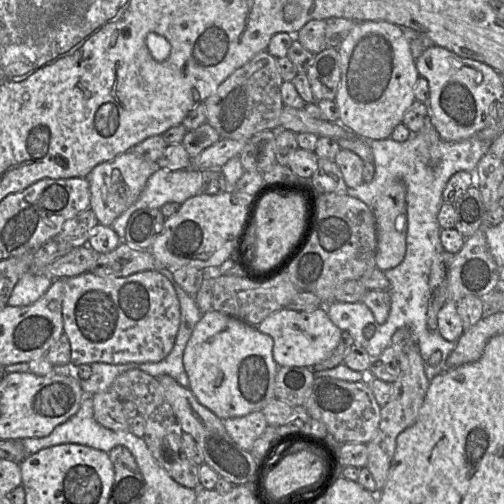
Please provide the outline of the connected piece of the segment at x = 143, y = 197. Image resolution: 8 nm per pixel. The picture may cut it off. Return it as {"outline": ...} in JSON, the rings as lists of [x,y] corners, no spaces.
{"outline":[[[159,168],[147,180],[139,198],[120,214],[111,227],[124,242],[126,226],[132,214],[144,208],[160,209],[168,202],[184,203],[200,193],[202,170]]]}

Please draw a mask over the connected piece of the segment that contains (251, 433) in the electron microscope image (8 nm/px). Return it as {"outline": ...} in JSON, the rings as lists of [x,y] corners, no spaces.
{"outline":[[[254,411],[245,416],[222,419],[231,439],[242,449],[250,451],[254,441],[268,426],[261,411]]]}

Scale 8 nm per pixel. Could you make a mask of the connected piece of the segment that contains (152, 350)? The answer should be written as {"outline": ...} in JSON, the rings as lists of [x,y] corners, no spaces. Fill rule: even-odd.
{"outline":[[[158,270],[117,278],[84,272],[63,279],[63,330],[71,346],[71,363],[159,362],[171,352],[180,325],[180,304],[171,282]]]}

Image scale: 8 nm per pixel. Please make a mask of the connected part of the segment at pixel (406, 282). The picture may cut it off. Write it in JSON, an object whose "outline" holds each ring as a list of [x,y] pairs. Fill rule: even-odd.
{"outline":[[[413,133],[406,141],[398,142],[392,138],[386,139],[365,139],[373,152],[373,164],[375,168],[374,177],[370,182],[363,182],[357,187],[347,188],[349,196],[357,198],[372,209],[377,197],[392,183],[402,181],[406,187],[406,205],[407,205],[407,236],[406,236],[406,254],[403,261],[395,268],[383,271],[390,282],[388,293],[391,297],[391,308],[389,317],[384,324],[379,324],[372,311],[363,302],[333,302],[326,307],[330,320],[342,331],[350,333],[354,339],[354,344],[362,346],[371,358],[377,358],[389,345],[393,334],[401,327],[409,327],[416,338],[421,357],[424,361],[424,368],[427,378],[431,381],[435,376],[447,370],[446,361],[450,353],[455,349],[456,342],[445,340],[437,330],[429,330],[427,327],[427,310],[433,293],[439,288],[447,278],[450,265],[456,254],[447,252],[442,246],[440,239],[441,226],[438,223],[437,215],[441,205],[444,203],[442,198],[443,190],[450,177],[459,171],[475,172],[477,164],[481,157],[486,153],[492,141],[481,141],[474,136],[458,141],[447,142],[441,140],[436,146],[428,146],[420,133]],[[372,324],[375,326],[375,333],[371,338],[366,338],[364,328]],[[440,351],[441,360],[437,364],[429,364],[429,358],[432,353]]]}

